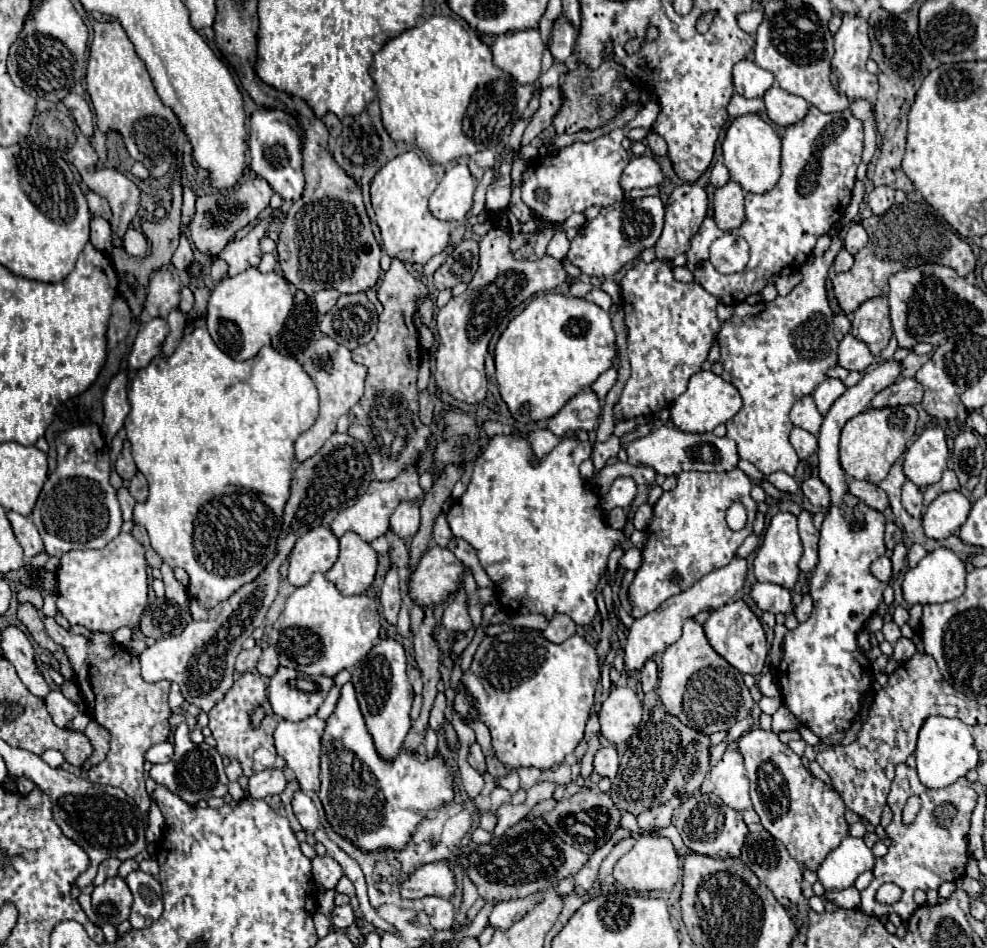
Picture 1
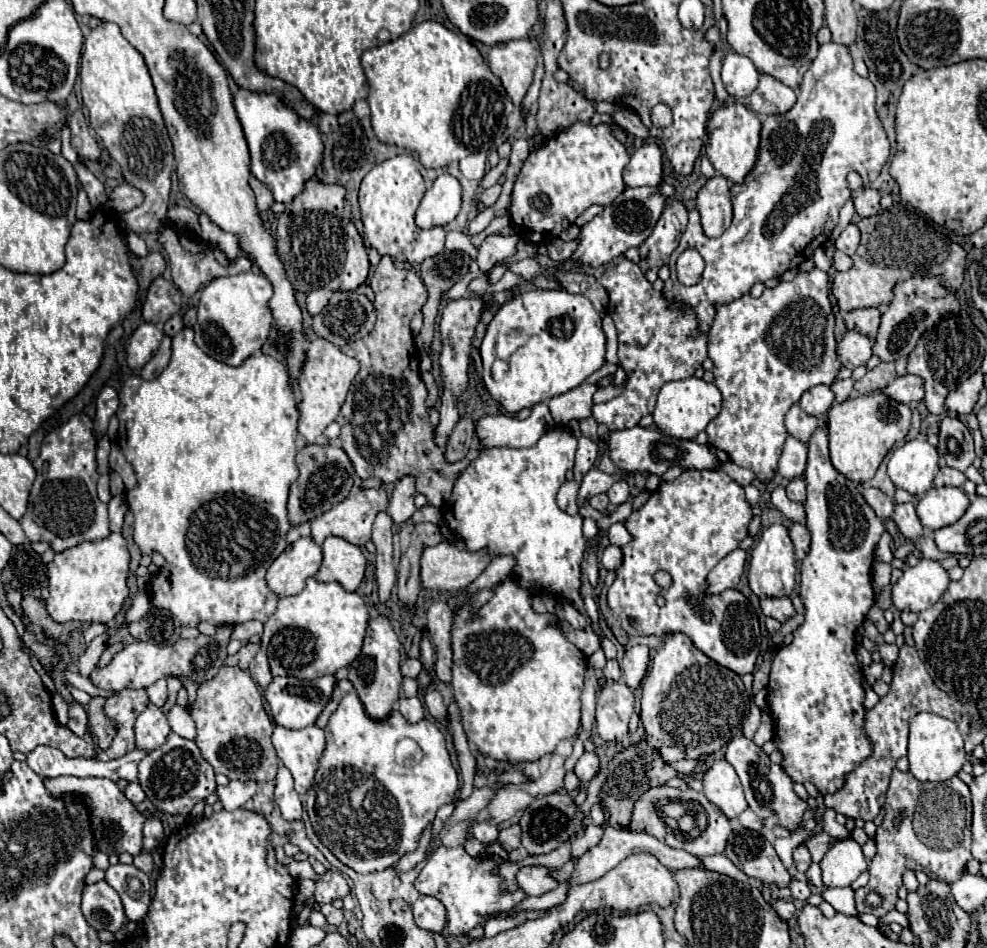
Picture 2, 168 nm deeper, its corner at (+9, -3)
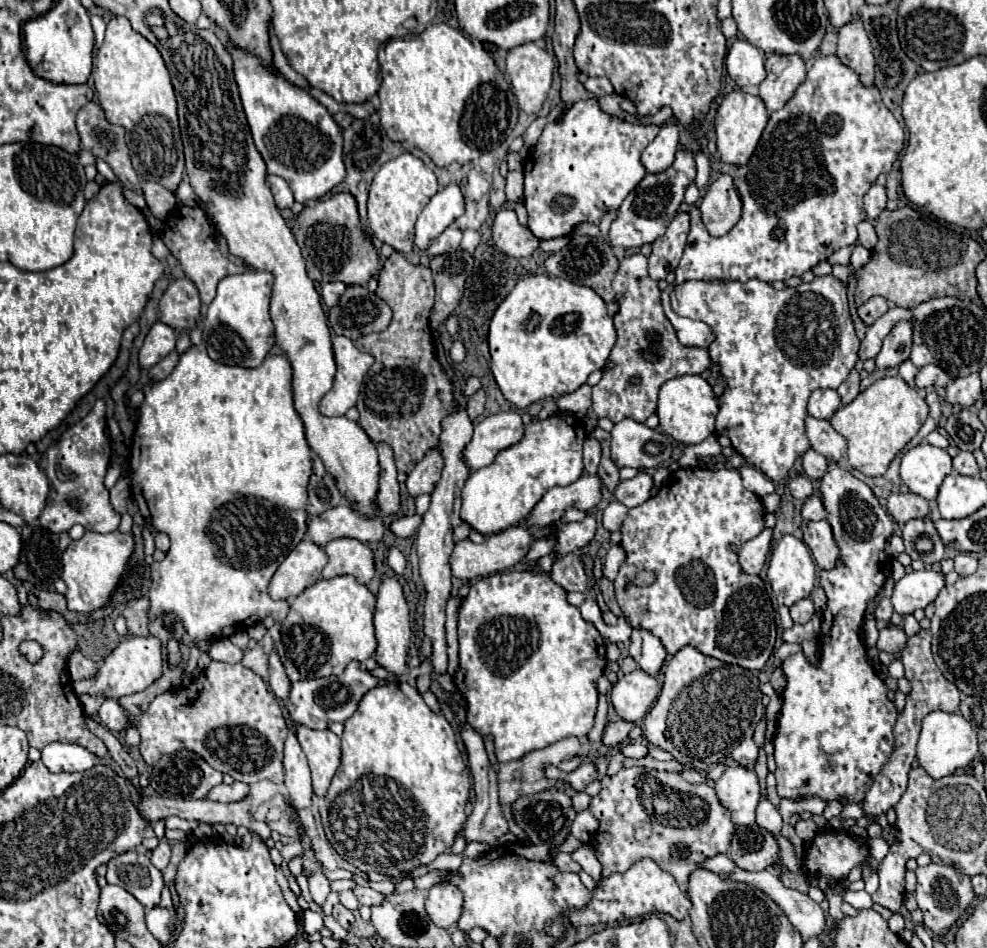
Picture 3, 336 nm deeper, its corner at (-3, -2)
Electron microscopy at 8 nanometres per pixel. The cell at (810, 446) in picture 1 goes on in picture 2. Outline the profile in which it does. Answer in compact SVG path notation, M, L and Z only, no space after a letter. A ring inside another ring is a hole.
M788 437L784 451L782 451L782 457L780 457L778 473L786 479L802 477L802 473L806 469L806 457L808 457L808 447L804 443L800 443L798 439Z

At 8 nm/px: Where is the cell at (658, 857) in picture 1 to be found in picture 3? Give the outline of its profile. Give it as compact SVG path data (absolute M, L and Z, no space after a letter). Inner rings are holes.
M644 858L644 860L636 862L624 874L610 874L608 878L602 878L598 882L598 886L592 890L590 902L584 908L562 912L560 920L566 922L566 932L568 932L568 930L576 930L576 928L588 926L588 924L600 924L600 922L614 924L614 922L638 918L638 916L652 914L652 912L666 912L666 914L674 916L676 920L682 920L688 916L690 908L692 908L690 896L680 890L680 886L672 878L672 874L664 872L654 860Z

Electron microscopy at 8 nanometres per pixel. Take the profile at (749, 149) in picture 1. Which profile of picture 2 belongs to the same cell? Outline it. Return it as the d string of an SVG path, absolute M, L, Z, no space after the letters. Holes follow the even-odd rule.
M728 101L726 105L718 107L710 121L708 121L708 145L706 145L706 155L714 169L724 175L732 183L742 183L744 177L750 173L754 161L756 161L756 151L760 143L760 119L756 117L754 111L750 111L746 105L738 101Z

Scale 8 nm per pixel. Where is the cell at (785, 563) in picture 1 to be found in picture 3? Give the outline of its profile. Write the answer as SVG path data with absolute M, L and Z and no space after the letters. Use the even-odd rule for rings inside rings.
M792 534L782 536L770 556L768 580L778 604L792 606L808 598L816 582L816 564L802 540Z

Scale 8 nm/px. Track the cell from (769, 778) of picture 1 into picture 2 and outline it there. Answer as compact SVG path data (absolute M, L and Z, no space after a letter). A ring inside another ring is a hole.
M734 737L730 739L726 753L724 753L726 761L736 769L744 793L746 793L746 801L750 805L750 809L764 821L766 827L774 827L774 825L782 825L786 829L790 829L792 833L796 831L796 825L800 823L804 811L806 811L806 801L802 801L796 793L794 793L794 783L792 779L782 771L780 765L770 765L768 755L764 755L760 751L758 745L754 745L752 739L746 737Z

